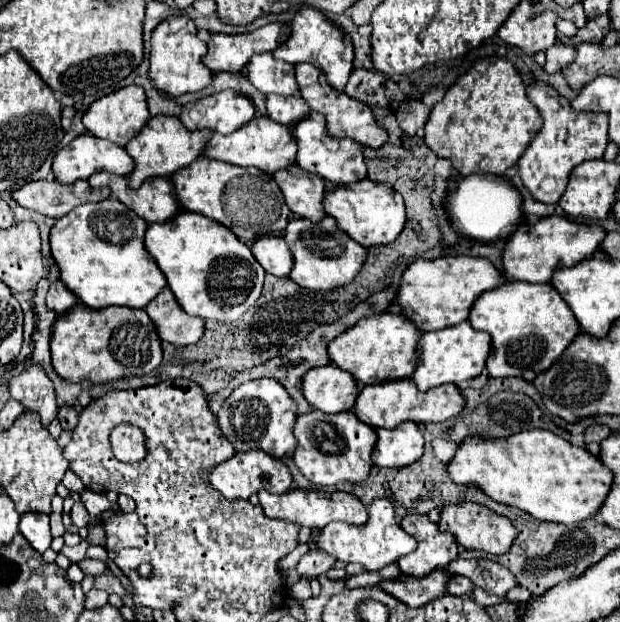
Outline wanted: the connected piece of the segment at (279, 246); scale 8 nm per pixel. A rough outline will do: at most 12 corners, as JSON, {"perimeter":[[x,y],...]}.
{"perimeter":[[262,237],[252,253],[266,273],[288,277],[292,253],[282,237]]}

